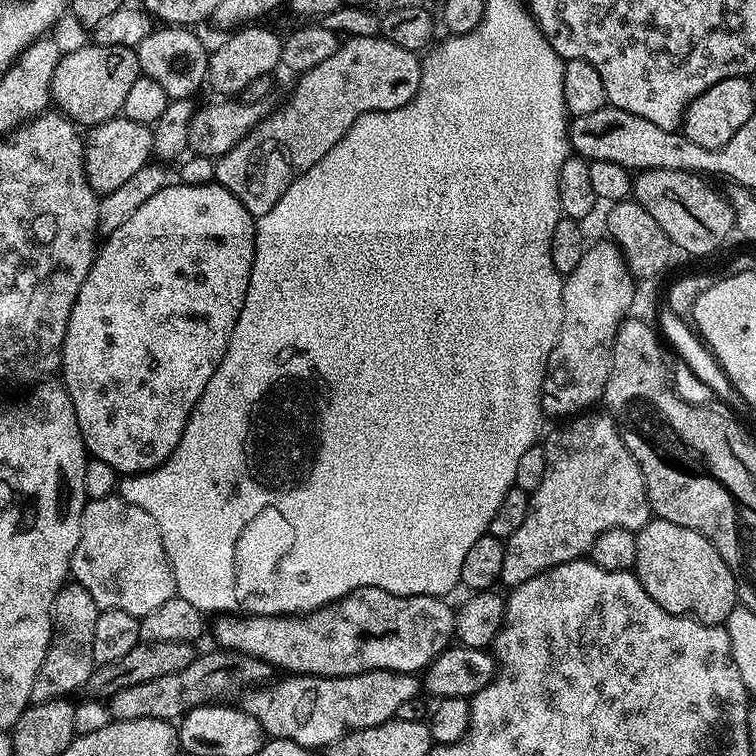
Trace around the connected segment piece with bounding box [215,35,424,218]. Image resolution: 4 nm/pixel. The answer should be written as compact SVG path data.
M350 36L322 66L303 73L285 108L268 116L234 150L216 160L215 183L221 184L253 218L274 210L274 202L314 162L322 162L330 150L367 112L389 112L410 104L420 89L424 73L417 53L402 50L383 36Z

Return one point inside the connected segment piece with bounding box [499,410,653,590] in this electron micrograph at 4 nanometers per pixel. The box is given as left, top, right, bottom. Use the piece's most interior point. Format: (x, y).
(592, 483)

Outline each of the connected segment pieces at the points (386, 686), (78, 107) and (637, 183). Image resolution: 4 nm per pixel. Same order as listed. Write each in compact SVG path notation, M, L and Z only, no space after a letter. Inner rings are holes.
M374 670L353 676L287 675L286 680L270 682L251 693L247 711L258 718L262 730L277 740L293 740L313 750L327 749L348 732L378 726L393 719L396 709L417 699L422 680L411 672Z
M85 42L81 48L61 55L52 79L52 98L55 107L71 116L77 125L95 126L115 120L123 113L130 86L134 86L141 75L140 63L133 49Z
M646 170L634 180L634 199L662 230L677 249L692 256L708 256L736 226L736 211L731 199L707 184L703 175L683 170ZM705 180L705 181L704 181Z

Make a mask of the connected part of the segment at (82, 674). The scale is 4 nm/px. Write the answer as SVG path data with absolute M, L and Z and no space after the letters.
M65 582L54 594L52 603L52 641L46 650L46 658L38 670L38 678L34 678L33 701L58 699L60 697L71 697L71 692L76 692L87 685L88 679L92 677L94 667L92 658L94 656L94 625L98 623L98 614L101 608L90 598L90 590L86 590L81 584Z

